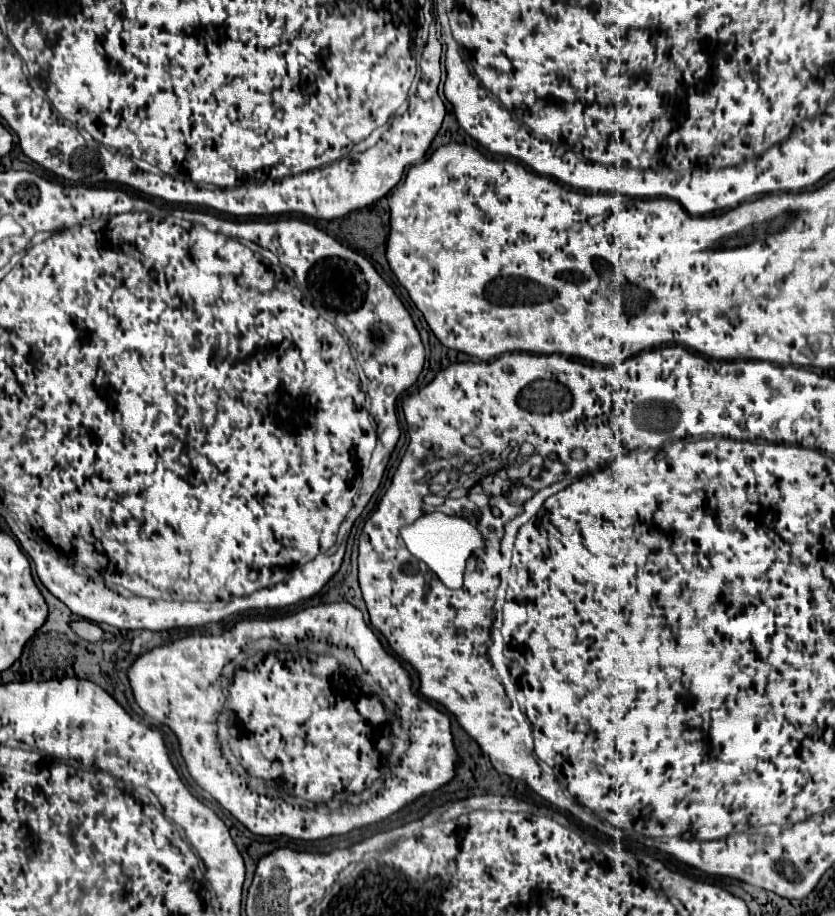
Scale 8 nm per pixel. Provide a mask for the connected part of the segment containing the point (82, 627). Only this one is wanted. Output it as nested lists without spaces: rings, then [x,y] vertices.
[[[76,620],[76,622],[70,622],[70,628],[84,640],[88,642],[102,642],[104,640],[104,632],[102,628],[98,628],[96,624],[88,622],[88,620]]]

